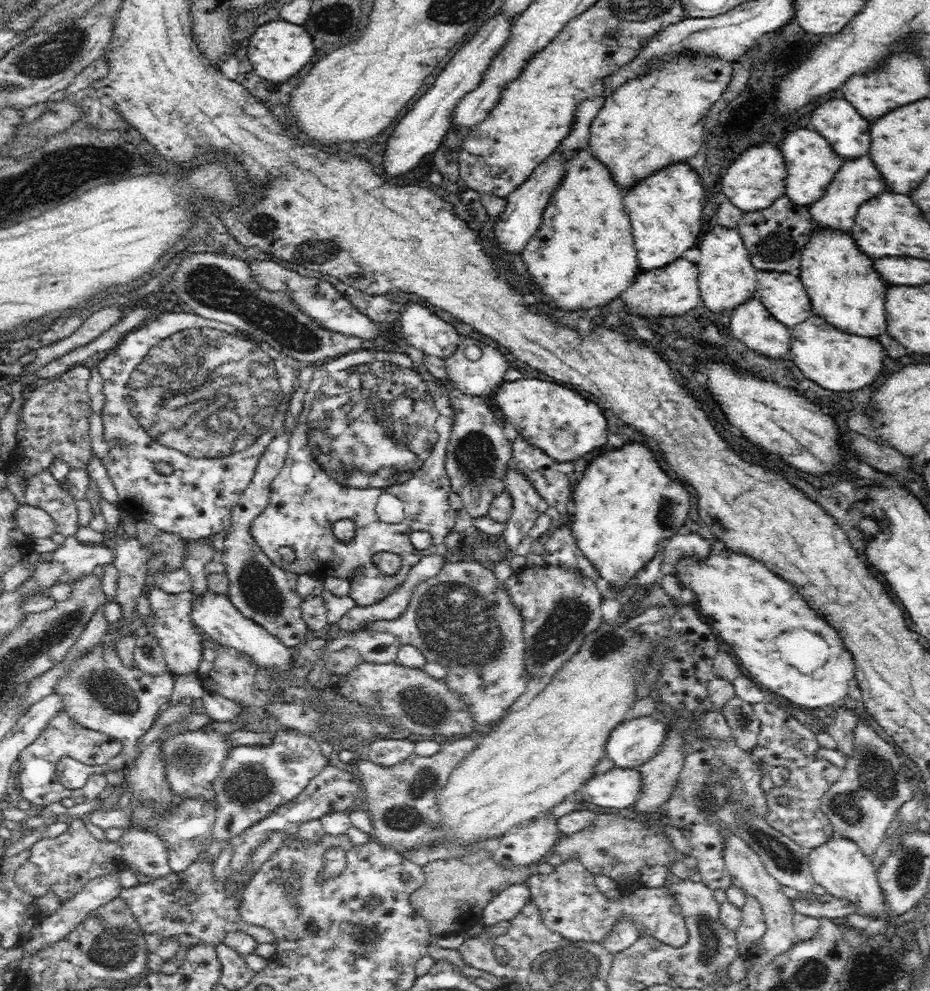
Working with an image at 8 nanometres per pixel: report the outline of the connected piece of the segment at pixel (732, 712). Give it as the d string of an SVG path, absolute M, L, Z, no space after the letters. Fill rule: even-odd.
M734 696L720 713L724 716L733 743L744 752L754 748L761 730L761 721L756 716L753 704Z

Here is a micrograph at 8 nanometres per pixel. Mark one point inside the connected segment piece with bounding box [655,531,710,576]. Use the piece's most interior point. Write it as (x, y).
(668, 549)

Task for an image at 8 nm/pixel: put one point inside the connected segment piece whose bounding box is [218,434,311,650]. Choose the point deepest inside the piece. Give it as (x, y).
(262, 592)

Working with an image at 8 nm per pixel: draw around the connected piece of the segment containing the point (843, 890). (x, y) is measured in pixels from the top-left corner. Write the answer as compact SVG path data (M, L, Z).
M835 835L807 851L809 871L816 884L825 887L828 893L839 897L848 895L848 899L856 900L861 914L879 913L882 910L881 890L877 875L874 874L871 862L862 854L860 847L842 835Z

